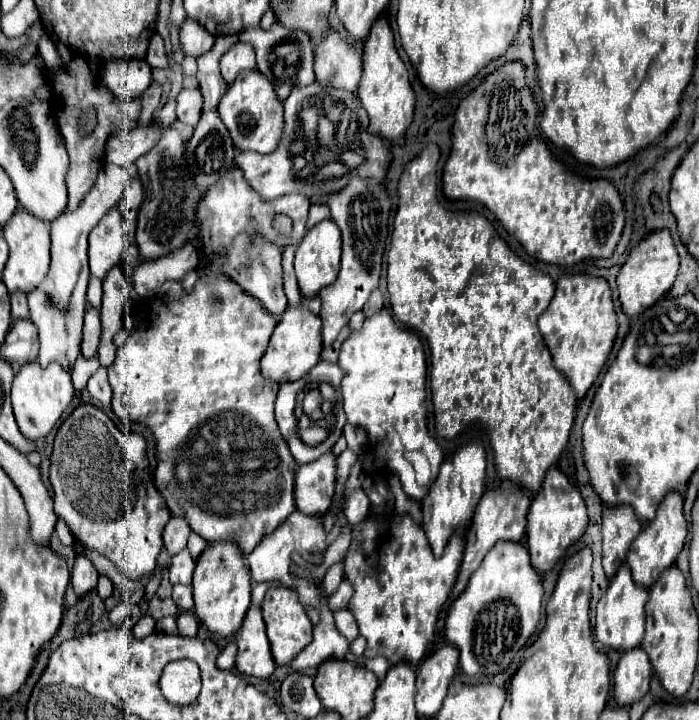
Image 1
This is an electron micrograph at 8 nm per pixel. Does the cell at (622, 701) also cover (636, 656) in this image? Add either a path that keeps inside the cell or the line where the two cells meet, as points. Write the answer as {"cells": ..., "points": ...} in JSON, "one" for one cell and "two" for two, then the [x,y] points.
{"cells":"one","points":[[632,677]]}

